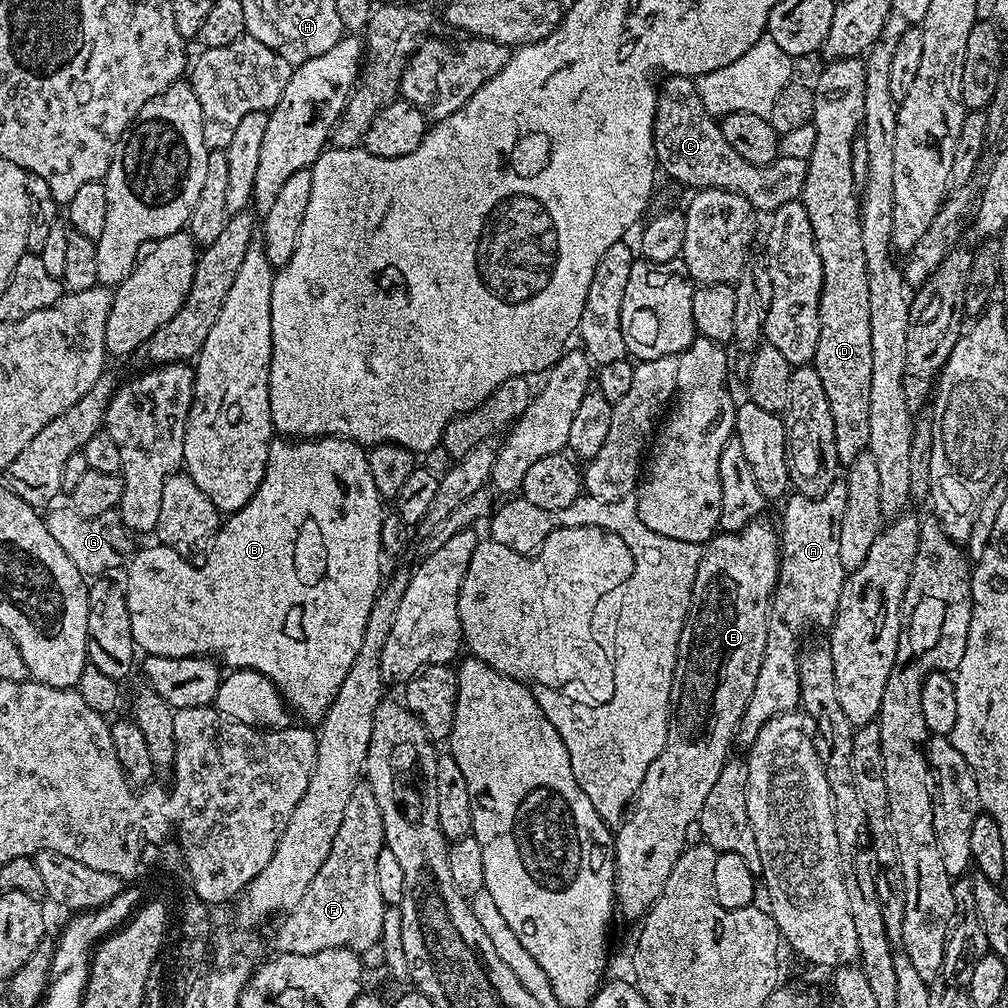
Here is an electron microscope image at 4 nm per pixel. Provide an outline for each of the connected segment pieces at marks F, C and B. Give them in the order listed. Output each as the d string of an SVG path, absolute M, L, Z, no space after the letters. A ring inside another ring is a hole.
M366 782L356 784L326 862L310 882L301 901L279 921L278 932L288 932L288 928L296 928L296 924L304 924L304 928L308 928L308 932L300 936L304 944L324 944L324 950L377 947L383 934L386 905L379 893L375 864L385 846L382 814L373 791ZM320 932L324 932L324 940L316 940ZM308 936L312 936L312 940L308 940Z
M668 76L665 79L665 84L661 83L658 88L659 96L656 102L655 110L655 126L652 127L652 141L654 142L655 156L657 167L664 173L664 171L674 180L680 184L692 187L692 190L699 190L701 188L720 188L730 190L731 192L742 194L748 202L750 202L752 208L759 213L765 212L765 214L771 214L776 212L779 206L784 206L787 202L792 202L799 199L803 195L806 170L808 169L807 160L800 158L792 158L780 155L776 158L775 162L767 164L764 167L754 166L752 163L747 162L746 158L743 158L742 155L738 154L734 150L730 142L726 141L726 138L723 137L719 121L712 115L709 111L706 110L705 103L700 100L700 95L696 89L695 83L687 76Z
M340 436L273 439L272 445L268 447L266 470L258 490L252 495L246 507L231 513L216 529L210 540L212 553L208 556L208 564L195 568L194 565L176 557L177 549L159 542L153 543L153 548L141 547L128 561L128 581L123 581L122 587L126 606L130 610L130 630L132 637L136 639L137 649L143 650L149 656L213 656L228 670L250 668L253 672L270 678L270 682L274 682L274 686L284 697L284 703L295 715L297 712L304 719L301 721L323 720L328 707L338 694L338 686L346 682L346 674L350 666L354 666L354 658L358 658L358 646L362 646L362 634L366 634L366 618L370 618L370 606L380 591L380 535L386 512L384 508L385 501L381 500L378 494L378 486L374 486L374 474L370 474L368 455L361 445L352 440L344 440ZM176 584L184 591L184 600L176 600Z

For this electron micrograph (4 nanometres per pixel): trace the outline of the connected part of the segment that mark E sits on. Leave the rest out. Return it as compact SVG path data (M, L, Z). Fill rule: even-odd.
M757 518L738 532L720 532L701 551L688 617L678 642L668 737L662 754L650 762L650 770L646 770L640 792L614 836L615 907L628 918L641 919L662 894L662 886L666 886L670 870L674 870L678 858L689 843L686 830L690 830L690 822L700 819L702 802L706 802L714 781L718 779L718 774L722 774L722 766L730 759L731 752L728 751L732 748L732 740L734 744L740 719L748 709L750 694L754 694L754 682L758 682L758 670L762 670L762 654L766 654L768 615L780 573L780 538L777 529L762 521Z

